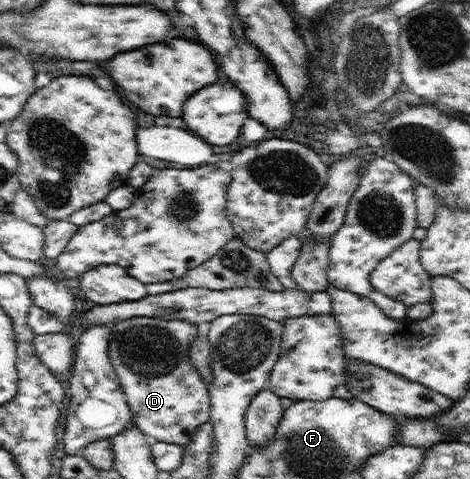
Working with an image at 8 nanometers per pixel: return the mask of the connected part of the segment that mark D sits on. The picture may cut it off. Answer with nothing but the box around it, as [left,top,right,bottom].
[109,317,211,445]

